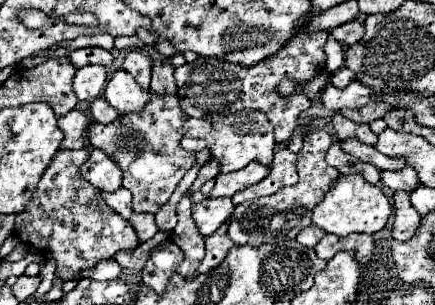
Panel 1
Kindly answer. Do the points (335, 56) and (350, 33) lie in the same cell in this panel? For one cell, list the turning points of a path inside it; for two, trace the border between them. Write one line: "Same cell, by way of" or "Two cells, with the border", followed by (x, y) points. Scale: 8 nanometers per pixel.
Two cells, with the border (329, 35), (332, 35), (332, 37), (336, 39), (336, 41), (339, 41), (346, 49)

